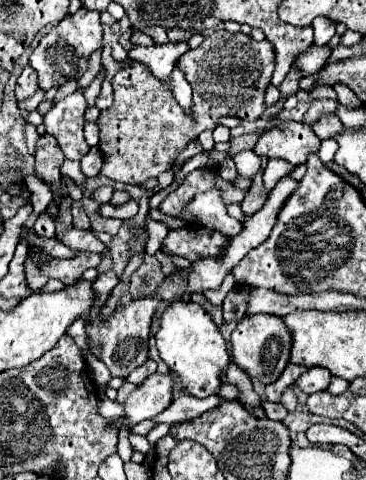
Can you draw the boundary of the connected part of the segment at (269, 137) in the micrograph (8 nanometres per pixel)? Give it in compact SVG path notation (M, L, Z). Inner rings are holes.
M283 121L279 127L265 131L253 151L259 157L277 157L285 159L291 165L301 165L311 153L317 153L319 147L321 141L309 125Z

